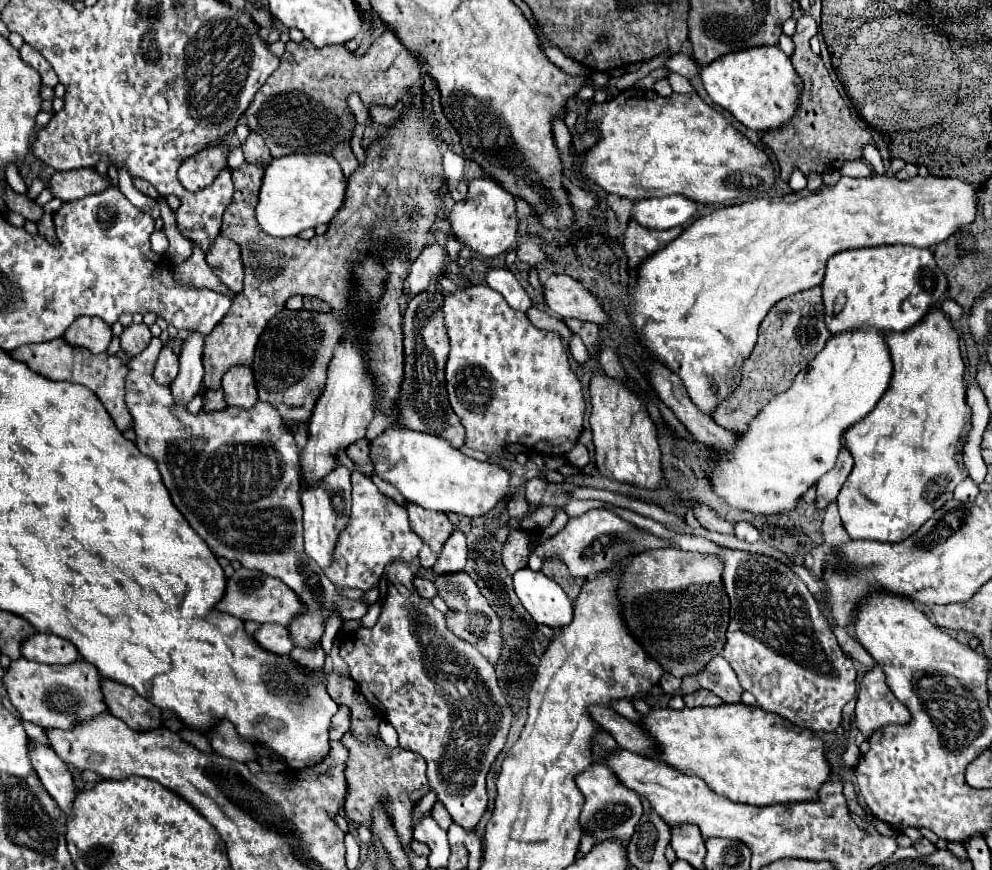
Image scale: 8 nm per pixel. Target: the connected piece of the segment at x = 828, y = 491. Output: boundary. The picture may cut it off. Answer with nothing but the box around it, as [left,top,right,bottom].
[816,446,852,508]

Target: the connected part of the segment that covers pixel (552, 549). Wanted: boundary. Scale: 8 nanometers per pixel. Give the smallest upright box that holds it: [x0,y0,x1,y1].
[528,510,670,580]

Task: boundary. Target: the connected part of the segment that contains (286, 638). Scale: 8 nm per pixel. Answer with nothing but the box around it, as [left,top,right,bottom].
[254,624,294,654]

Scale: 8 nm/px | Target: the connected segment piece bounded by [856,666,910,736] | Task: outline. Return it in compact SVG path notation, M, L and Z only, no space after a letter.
M880 666L868 670L858 688L856 702L856 724L858 730L870 736L876 728L886 724L906 724L910 712L902 706L886 684L886 676Z

